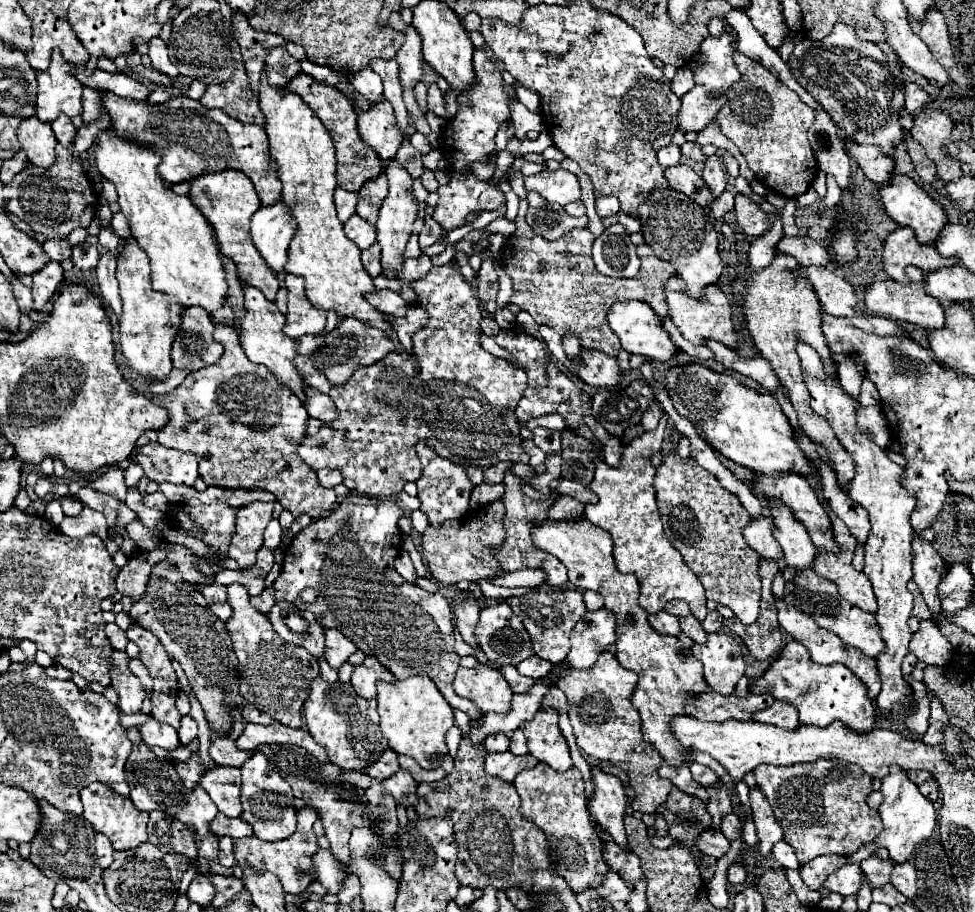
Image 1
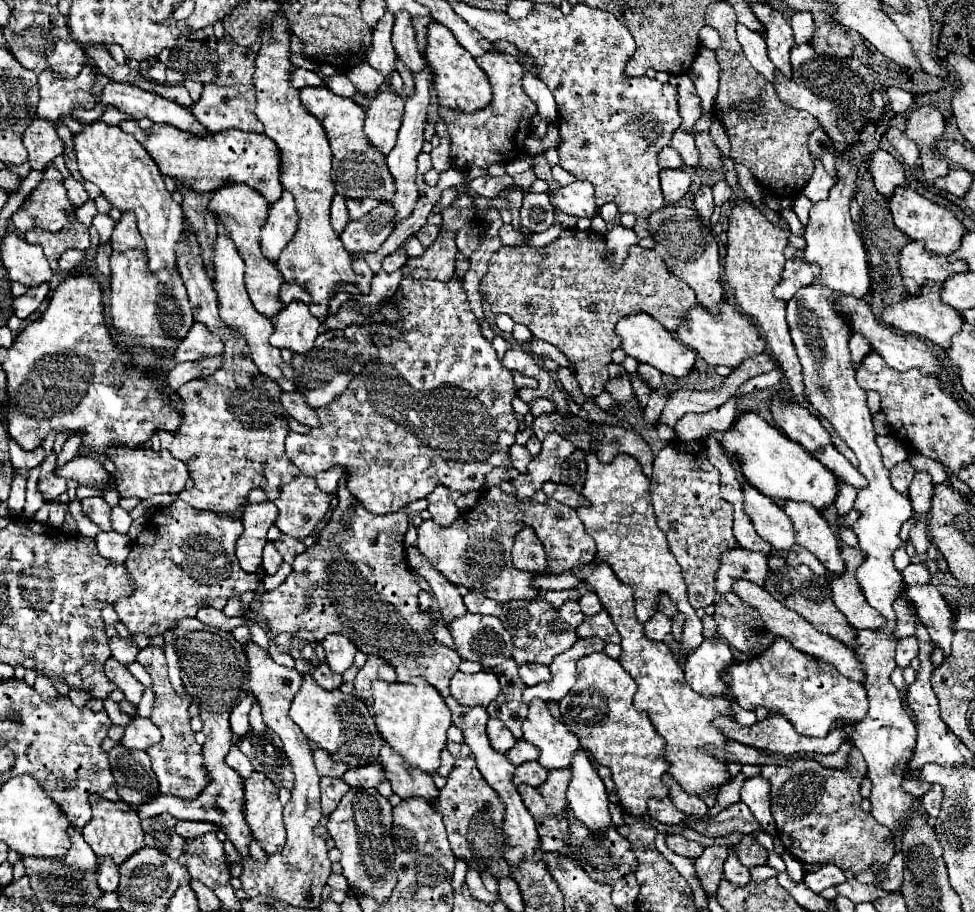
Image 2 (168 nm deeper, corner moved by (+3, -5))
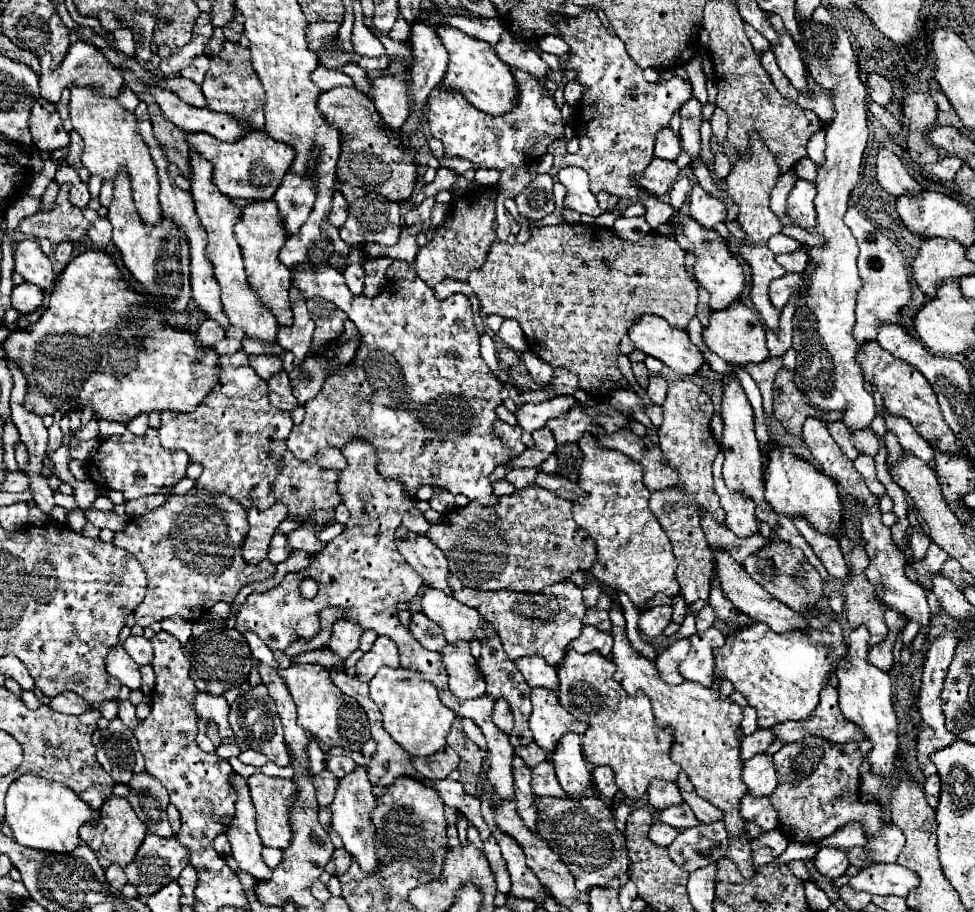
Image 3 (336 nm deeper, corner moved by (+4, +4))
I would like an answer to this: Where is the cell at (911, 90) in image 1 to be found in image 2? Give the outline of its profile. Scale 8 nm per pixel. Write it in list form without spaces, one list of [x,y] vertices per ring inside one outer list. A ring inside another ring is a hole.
[[[885,88],[887,94],[887,102],[893,108],[893,112],[903,114],[913,106],[913,96],[901,88]]]

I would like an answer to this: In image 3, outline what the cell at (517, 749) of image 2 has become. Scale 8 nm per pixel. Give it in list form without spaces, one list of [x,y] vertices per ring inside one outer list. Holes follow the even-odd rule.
[[[528,743],[528,745],[524,745],[524,747],[518,747],[518,749],[516,749],[516,755],[522,757],[528,767],[534,767],[534,765],[546,761],[546,757],[548,757],[536,743]]]

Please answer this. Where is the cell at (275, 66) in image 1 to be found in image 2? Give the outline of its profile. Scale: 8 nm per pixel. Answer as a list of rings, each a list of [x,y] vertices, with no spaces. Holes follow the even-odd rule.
[[[297,68],[295,74],[293,74],[293,80],[291,84],[295,88],[307,88],[307,86],[325,86],[325,82],[315,74],[315,72],[309,72],[309,70],[303,70],[303,68]]]

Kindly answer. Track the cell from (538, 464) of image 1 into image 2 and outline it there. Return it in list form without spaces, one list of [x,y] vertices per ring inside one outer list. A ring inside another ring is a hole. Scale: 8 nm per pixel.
[[[513,444],[509,448],[509,458],[511,458],[513,468],[517,468],[519,472],[525,472],[527,464],[533,460],[533,456],[529,454],[529,450],[525,446],[519,446],[519,444]]]

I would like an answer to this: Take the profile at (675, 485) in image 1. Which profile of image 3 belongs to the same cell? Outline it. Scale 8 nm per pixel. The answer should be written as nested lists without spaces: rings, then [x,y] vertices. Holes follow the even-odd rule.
[[[674,379],[668,385],[664,409],[664,423],[658,429],[662,459],[668,467],[678,473],[678,483],[674,487],[666,487],[660,491],[652,491],[650,509],[660,521],[662,529],[668,533],[668,539],[674,549],[674,557],[678,561],[676,579],[682,589],[684,601],[690,605],[698,599],[708,599],[710,593],[710,573],[712,573],[712,553],[706,543],[702,531],[702,511],[710,513],[718,523],[724,523],[724,509],[720,507],[718,495],[714,491],[712,464],[720,445],[712,437],[710,419],[714,415],[712,401],[708,393],[704,393],[692,381]]]

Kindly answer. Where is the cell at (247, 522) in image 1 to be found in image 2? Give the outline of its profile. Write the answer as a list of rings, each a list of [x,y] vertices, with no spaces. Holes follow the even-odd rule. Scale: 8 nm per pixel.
[[[271,502],[249,504],[243,510],[243,534],[237,540],[237,558],[245,572],[257,572],[261,566],[261,552],[267,544],[267,530],[277,520],[277,508]]]

